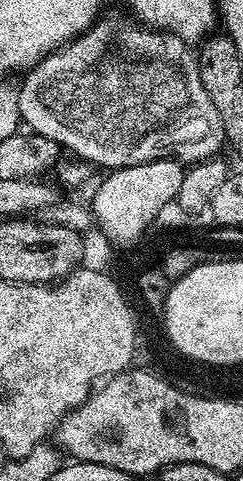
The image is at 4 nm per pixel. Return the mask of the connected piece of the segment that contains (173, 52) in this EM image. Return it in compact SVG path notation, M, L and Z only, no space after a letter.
M100 18L80 36L76 36L69 44L63 45L56 52L50 52L49 55L40 60L34 68L26 73L27 78L23 82L23 88L18 89L20 114L22 123L29 126L28 129L38 136L52 139L53 142L59 144L60 149L67 148L78 159L92 165L100 164L103 170L114 170L116 168L128 168L129 166L137 166L138 164L148 164L154 160L165 160L174 158L184 165L190 166L198 164L201 160L209 160L220 155L219 152L225 148L227 135L221 126L221 114L217 110L217 106L213 106L213 102L209 98L209 94L205 94L205 86L201 86L201 74L199 73L199 61L196 53L191 52L188 43L180 36L175 36L171 32L164 32L144 26L139 22L127 20L106 20Z

